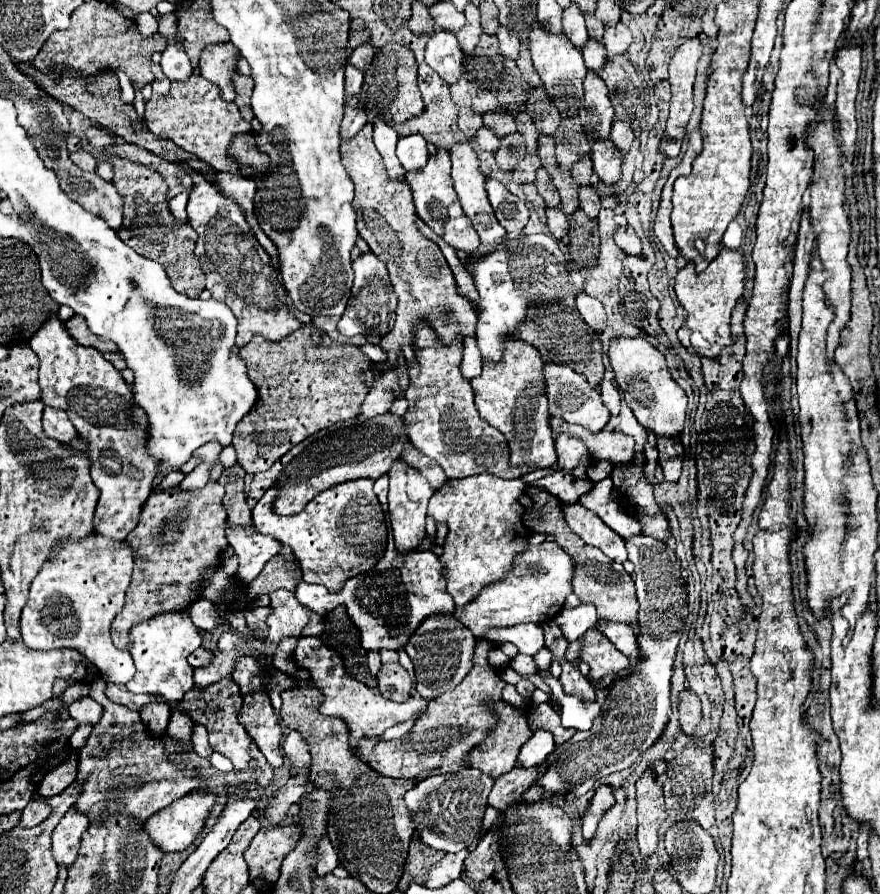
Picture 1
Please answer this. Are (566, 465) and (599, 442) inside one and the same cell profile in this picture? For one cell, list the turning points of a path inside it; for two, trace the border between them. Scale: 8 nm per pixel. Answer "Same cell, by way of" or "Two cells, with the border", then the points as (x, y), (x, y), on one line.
Two cells, with the border (555, 437), (564, 432), (579, 437), (588, 447), (590, 456)

